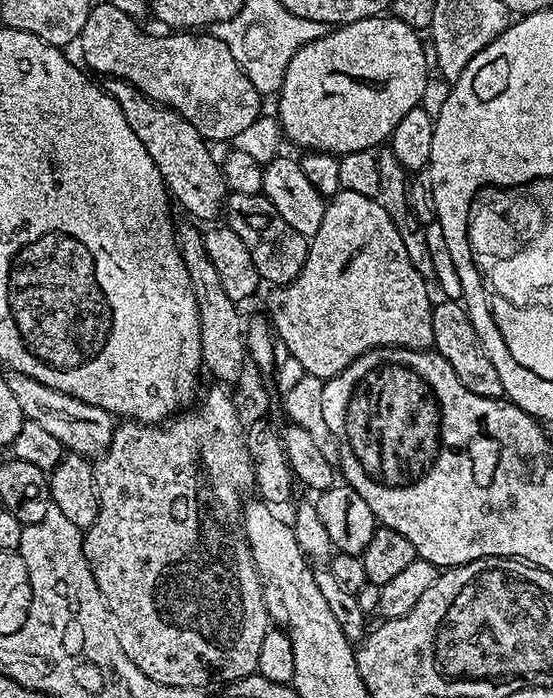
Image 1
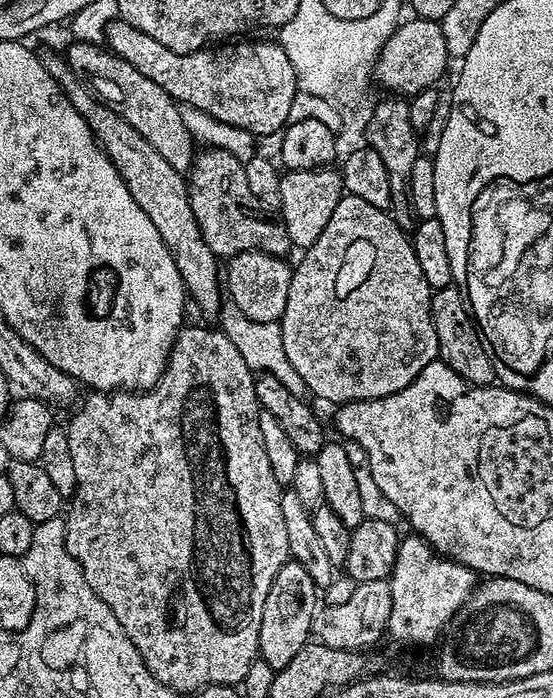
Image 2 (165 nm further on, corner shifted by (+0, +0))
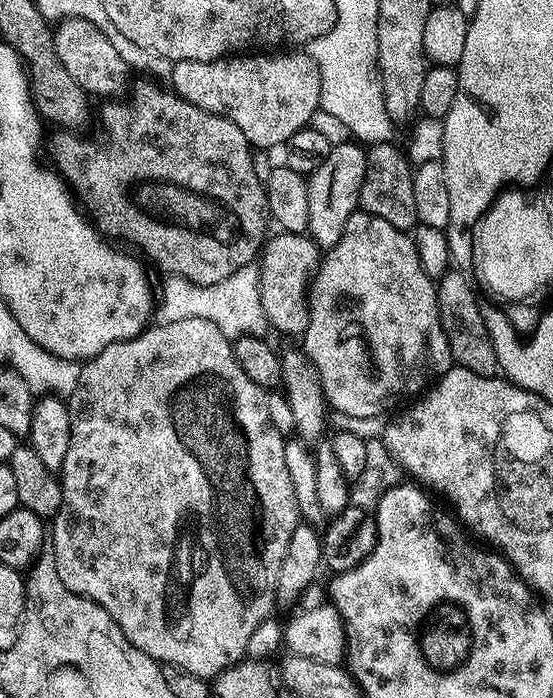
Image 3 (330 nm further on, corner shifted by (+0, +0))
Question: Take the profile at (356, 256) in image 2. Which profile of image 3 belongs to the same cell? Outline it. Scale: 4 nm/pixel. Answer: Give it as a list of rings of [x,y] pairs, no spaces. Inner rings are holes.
[[[358,210],[350,214],[350,222],[346,222],[346,230],[342,230],[342,238],[333,248],[327,249],[323,253],[322,259],[310,281],[308,289],[308,325],[302,337],[302,351],[312,364],[313,371],[316,372],[317,379],[324,391],[325,401],[332,404],[344,416],[353,416],[356,420],[368,420],[371,416],[380,416],[387,408],[392,408],[403,396],[415,397],[423,393],[437,378],[447,374],[448,369],[453,367],[454,361],[450,354],[448,339],[444,333],[444,327],[440,321],[440,311],[436,301],[436,284],[433,277],[422,270],[418,262],[418,250],[415,239],[407,231],[390,226],[390,222],[385,222],[383,218],[378,218],[374,214]]]

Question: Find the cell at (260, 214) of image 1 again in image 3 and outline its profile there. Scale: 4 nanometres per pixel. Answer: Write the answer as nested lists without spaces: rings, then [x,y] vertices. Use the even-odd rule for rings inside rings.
[[[148,82],[145,83],[145,85],[145,88],[142,89],[141,92],[133,98],[132,104],[120,104],[124,102],[105,103],[108,104],[104,108],[104,128],[106,131],[108,131],[108,144],[104,144],[101,146],[101,148],[99,148],[99,146],[96,144],[83,144],[83,142],[80,141],[78,137],[76,137],[79,135],[64,134],[64,137],[62,137],[61,140],[58,141],[56,144],[57,165],[55,164],[55,167],[58,169],[61,177],[63,177],[63,179],[67,181],[67,183],[71,186],[71,189],[75,192],[75,195],[79,197],[82,202],[82,199],[84,199],[85,204],[93,212],[91,212],[91,215],[95,217],[95,219],[99,221],[101,225],[103,225],[102,223],[104,223],[106,227],[113,228],[113,230],[116,232],[121,232],[122,235],[126,236],[130,240],[134,240],[140,247],[144,248],[145,254],[148,255],[149,258],[152,259],[153,262],[161,268],[161,273],[181,276],[182,278],[186,278],[187,280],[189,280],[190,282],[194,282],[195,284],[213,284],[214,282],[222,282],[222,278],[230,278],[230,274],[234,274],[234,270],[238,270],[242,266],[253,263],[253,261],[255,261],[257,257],[259,257],[266,243],[266,237],[269,235],[268,224],[270,225],[270,217],[268,215],[268,199],[266,198],[266,194],[264,193],[265,181],[260,180],[258,178],[258,174],[254,174],[254,162],[252,161],[253,149],[248,143],[246,134],[242,130],[238,130],[238,126],[234,126],[234,122],[230,122],[229,120],[227,120],[226,118],[222,118],[218,114],[210,114],[206,110],[202,110],[198,106],[194,106],[190,102],[186,102],[180,96],[177,96],[171,91],[165,90],[165,92],[163,92],[163,90],[160,89],[163,87],[157,86],[155,83]]]

